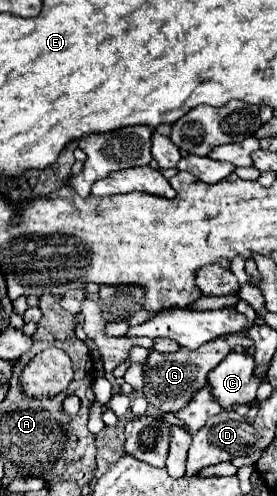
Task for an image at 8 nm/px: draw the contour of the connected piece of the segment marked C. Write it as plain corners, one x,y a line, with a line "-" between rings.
231,352
213,372
209,372
207,384
221,408
233,410
237,404
253,402
261,382
253,378
253,358
241,352

